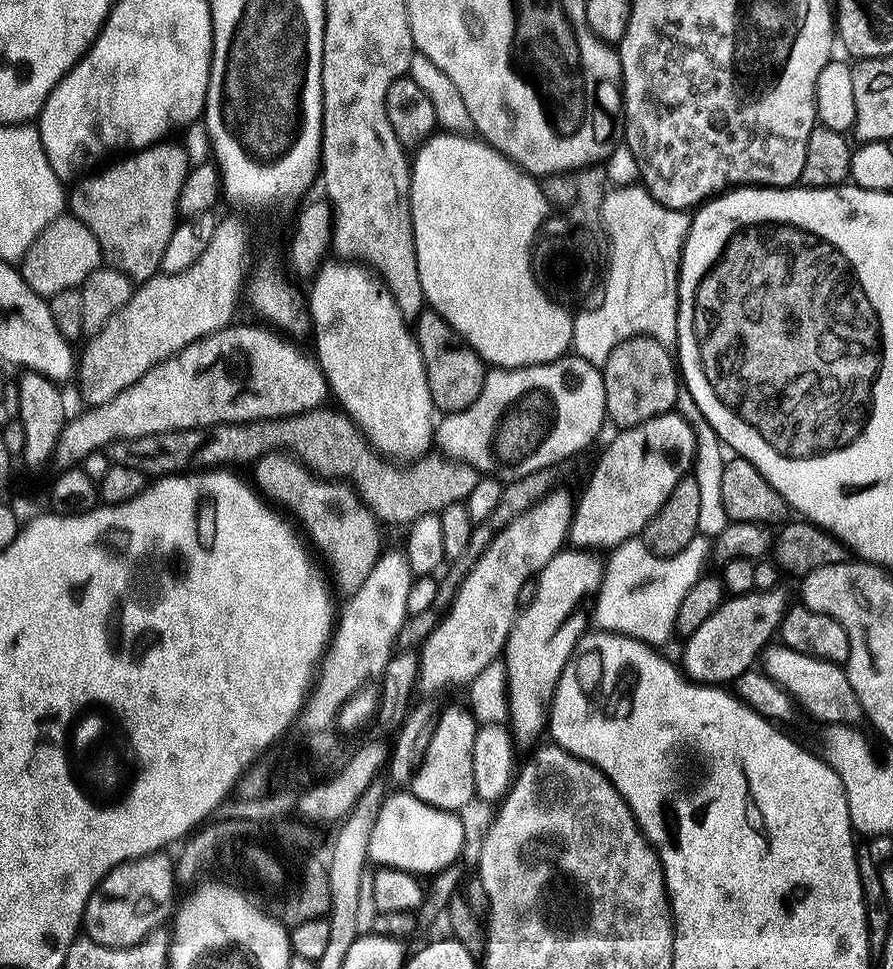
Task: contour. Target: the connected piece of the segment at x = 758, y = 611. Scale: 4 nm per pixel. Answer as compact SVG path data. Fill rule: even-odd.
M781 586L769 592L752 591L742 596L733 595L694 634L687 637L682 671L689 680L698 684L728 686L742 674L753 671L761 656L777 639L784 615L788 613L787 587Z

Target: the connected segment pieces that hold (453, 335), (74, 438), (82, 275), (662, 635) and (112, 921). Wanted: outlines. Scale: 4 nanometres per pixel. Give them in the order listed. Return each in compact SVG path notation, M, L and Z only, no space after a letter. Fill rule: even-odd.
M425 310L414 321L414 335L422 350L422 362L426 366L426 378L430 382L430 394L437 413L453 416L462 410L470 410L470 406L482 398L489 365L437 312Z
M233 323L231 328L215 332L213 336L186 346L174 358L154 366L142 382L134 382L130 390L122 390L118 398L105 405L89 407L81 416L73 415L64 429L56 448L54 464L67 470L80 465L86 458L103 453L114 442L126 442L130 438L150 438L150 434L166 434L178 430L213 428L219 424L249 424L255 420L281 420L284 416L301 416L329 403L330 389L324 371L311 355L308 356L287 335L271 327L255 328L252 324Z
M65 214L50 222L34 246L30 246L22 261L22 275L26 286L30 286L34 294L51 298L83 288L86 278L90 278L90 274L98 271L104 263L104 252L98 246L98 238L94 238L88 227L78 222L75 216Z
M699 534L694 538L694 542L690 542L686 551L671 558L655 556L644 545L643 539L626 541L607 557L600 595L594 601L595 627L601 632L615 632L618 636L631 636L633 640L640 640L649 646L670 643L672 636L677 635L678 610L682 610L682 602L686 599L686 594L690 594L693 586L705 575L704 567L708 564L708 558L710 562L713 552L713 541Z
M171 855L143 856L141 860L132 860L116 868L90 898L82 925L87 939L107 948L139 949L141 942L163 929L167 920L169 923L178 904L176 888L178 881Z

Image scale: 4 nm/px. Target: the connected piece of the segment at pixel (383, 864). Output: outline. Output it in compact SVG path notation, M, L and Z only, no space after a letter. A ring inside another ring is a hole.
M397 791L387 797L377 814L368 859L381 869L396 869L412 873L417 878L432 878L453 867L464 852L464 824L460 819L457 813L443 812L423 804L411 791Z

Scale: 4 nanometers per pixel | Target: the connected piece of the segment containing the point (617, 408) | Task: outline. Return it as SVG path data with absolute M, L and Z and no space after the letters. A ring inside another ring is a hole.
M638 336L624 341L613 350L602 367L607 419L617 424L617 429L637 428L659 416L676 412L676 403L682 391L682 377L673 353L649 336Z

